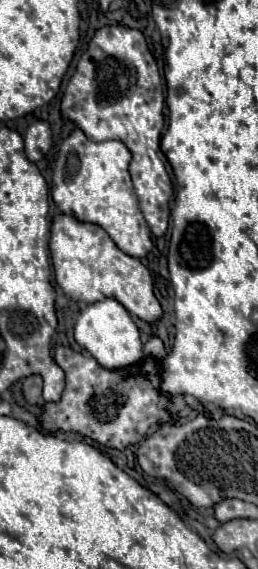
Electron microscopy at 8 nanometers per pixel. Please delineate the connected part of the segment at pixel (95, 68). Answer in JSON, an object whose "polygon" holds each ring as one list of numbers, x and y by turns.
{"polygon":[[115,24,95,32,61,98,61,116,83,130,89,140,117,138,129,148,133,156,129,164,133,188,155,236,163,236,167,230,169,198,173,196,171,178,159,155,165,106,163,90,159,68,147,48,145,36,135,28]]}

